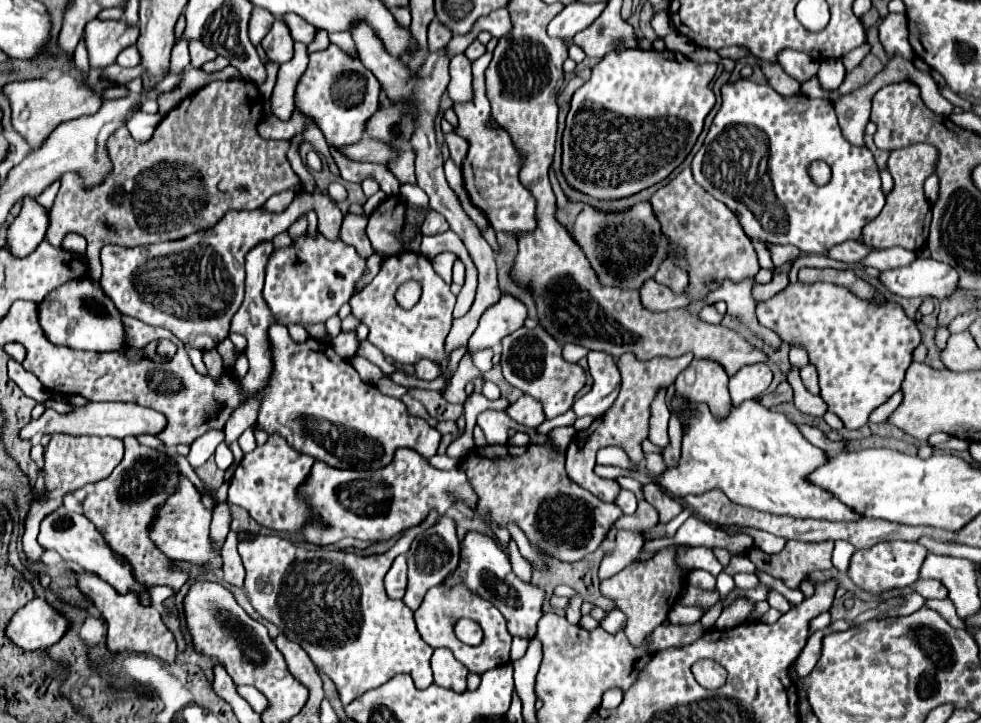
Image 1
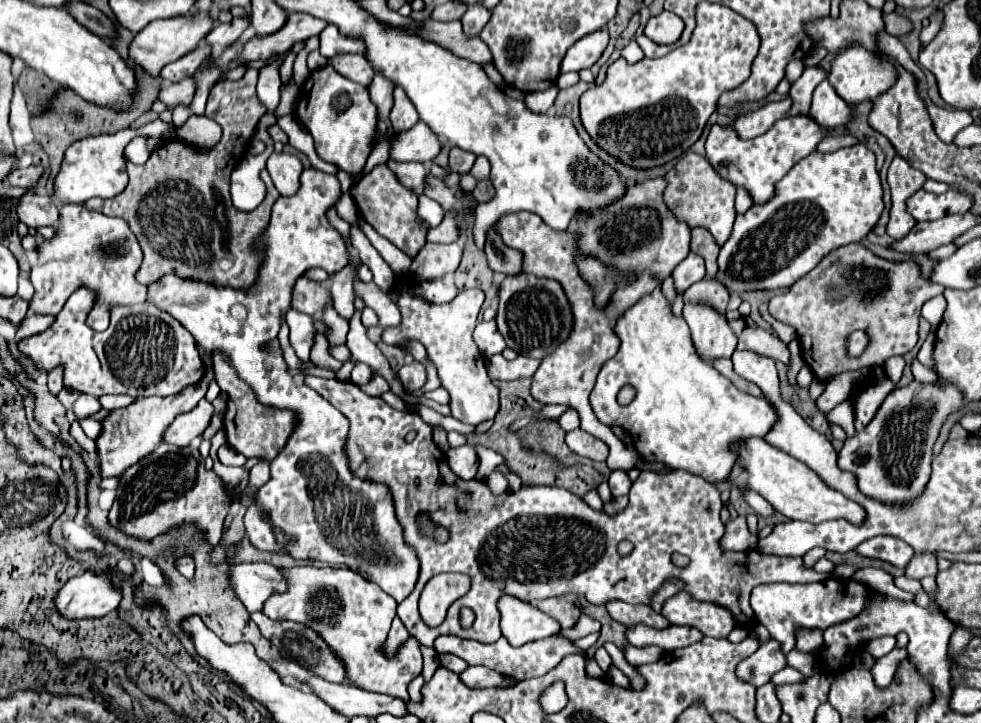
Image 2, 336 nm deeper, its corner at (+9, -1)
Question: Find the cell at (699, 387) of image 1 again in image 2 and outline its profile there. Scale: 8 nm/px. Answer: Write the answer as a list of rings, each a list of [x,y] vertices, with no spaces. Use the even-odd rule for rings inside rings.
[[[685,304],[683,318],[691,330],[691,342],[695,352],[713,362],[717,358],[729,358],[735,352],[735,334],[727,326],[725,316],[717,314],[709,306]]]

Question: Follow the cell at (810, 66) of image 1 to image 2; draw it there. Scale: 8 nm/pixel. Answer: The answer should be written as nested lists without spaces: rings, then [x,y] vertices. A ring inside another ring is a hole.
[[[823,80],[813,92],[809,116],[821,126],[835,128],[835,126],[843,126],[849,120],[851,110],[847,102],[837,96],[833,86],[827,80]]]

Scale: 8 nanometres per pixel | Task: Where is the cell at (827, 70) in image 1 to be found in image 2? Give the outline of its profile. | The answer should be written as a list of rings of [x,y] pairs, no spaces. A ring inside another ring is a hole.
[[[853,46],[853,48],[847,48],[845,52],[841,52],[833,60],[831,72],[829,72],[829,82],[845,102],[863,102],[863,100],[873,100],[875,96],[883,94],[895,82],[895,70],[889,62],[881,60],[879,56],[867,52],[861,46]]]

